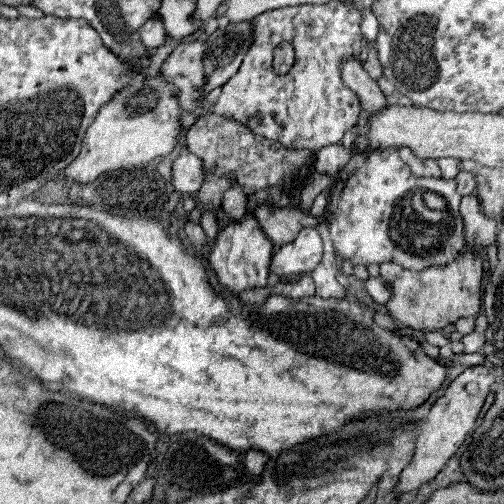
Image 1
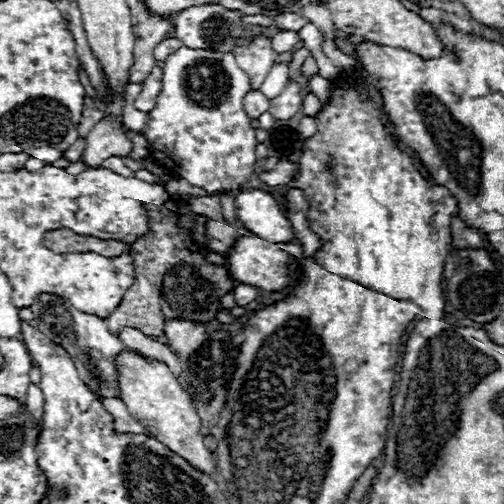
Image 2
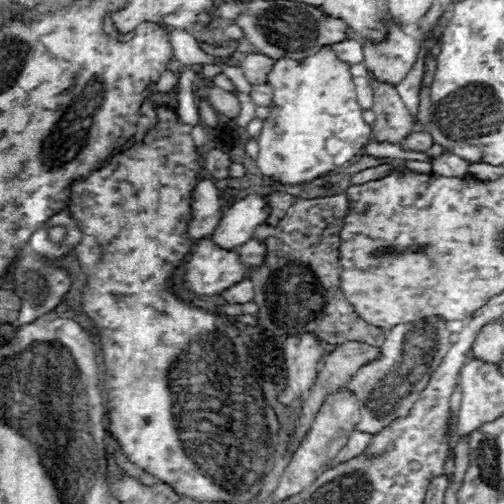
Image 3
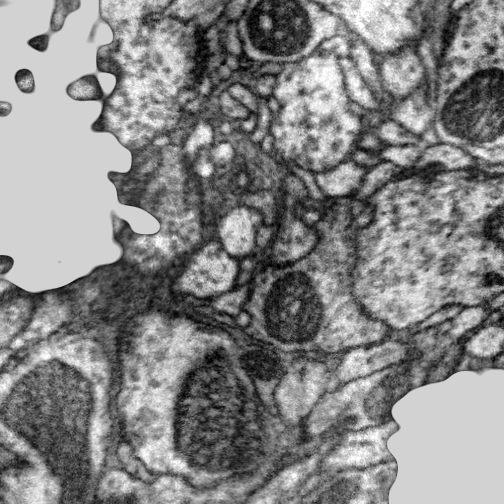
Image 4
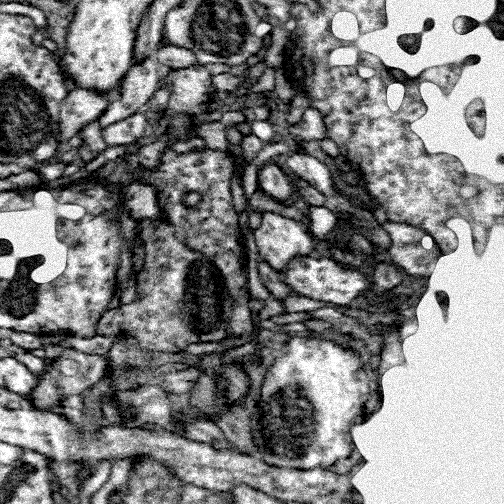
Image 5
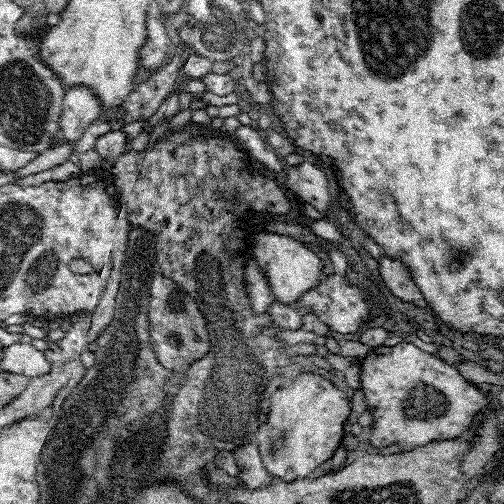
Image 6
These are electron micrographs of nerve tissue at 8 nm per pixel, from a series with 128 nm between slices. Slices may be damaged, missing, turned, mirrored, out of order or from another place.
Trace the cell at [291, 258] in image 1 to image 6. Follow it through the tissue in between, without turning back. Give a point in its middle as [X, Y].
[293, 269]

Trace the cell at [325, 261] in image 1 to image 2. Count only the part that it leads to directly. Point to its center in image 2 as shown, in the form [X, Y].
[283, 172]

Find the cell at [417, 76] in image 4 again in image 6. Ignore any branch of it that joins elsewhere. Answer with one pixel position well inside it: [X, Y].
[80, 106]

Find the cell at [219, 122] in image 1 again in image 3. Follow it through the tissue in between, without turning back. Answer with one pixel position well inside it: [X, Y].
[296, 290]

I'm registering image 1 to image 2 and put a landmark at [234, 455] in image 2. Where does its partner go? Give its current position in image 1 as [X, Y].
[46, 222]

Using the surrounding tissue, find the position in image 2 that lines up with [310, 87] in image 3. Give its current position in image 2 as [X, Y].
[207, 89]

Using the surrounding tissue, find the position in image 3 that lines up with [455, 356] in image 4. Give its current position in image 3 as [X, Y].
[456, 370]

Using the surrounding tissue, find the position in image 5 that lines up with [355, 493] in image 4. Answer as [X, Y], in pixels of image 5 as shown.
[167, 496]

